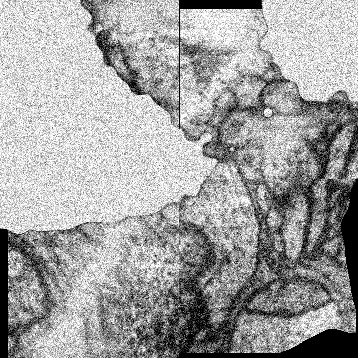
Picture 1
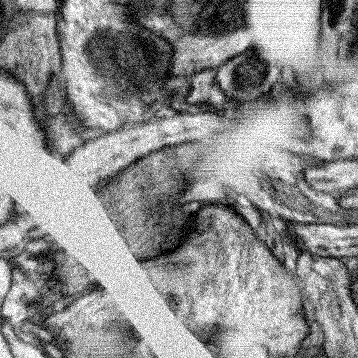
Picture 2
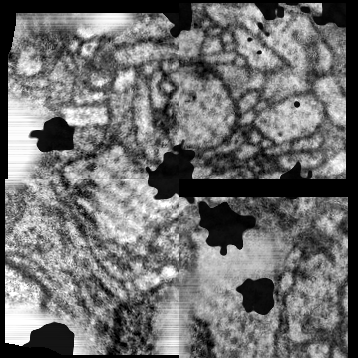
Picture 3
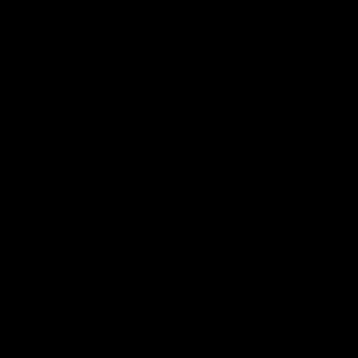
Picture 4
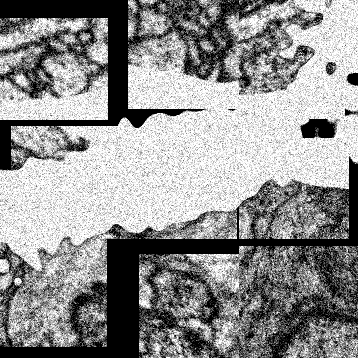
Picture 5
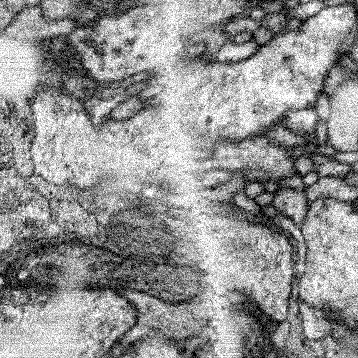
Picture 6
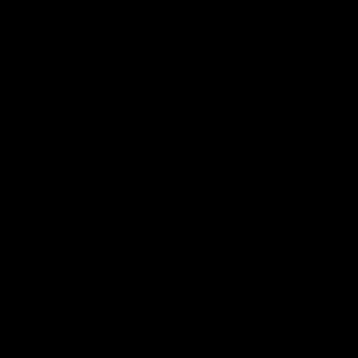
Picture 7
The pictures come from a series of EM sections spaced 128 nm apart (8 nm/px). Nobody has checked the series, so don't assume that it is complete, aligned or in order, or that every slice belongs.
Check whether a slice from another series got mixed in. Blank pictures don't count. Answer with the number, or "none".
2

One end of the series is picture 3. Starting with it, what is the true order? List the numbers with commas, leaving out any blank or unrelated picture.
3, 5, 1, 6

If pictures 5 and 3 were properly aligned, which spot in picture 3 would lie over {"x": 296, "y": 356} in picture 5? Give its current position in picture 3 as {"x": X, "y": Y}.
{"x": 44, "y": 290}

